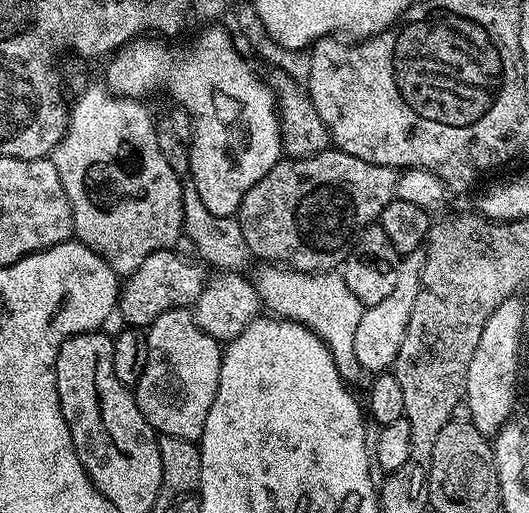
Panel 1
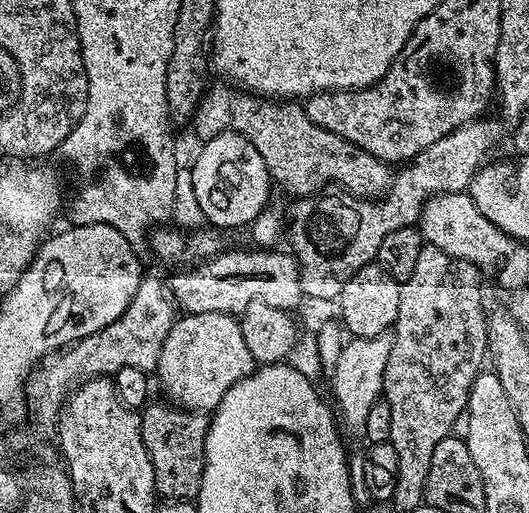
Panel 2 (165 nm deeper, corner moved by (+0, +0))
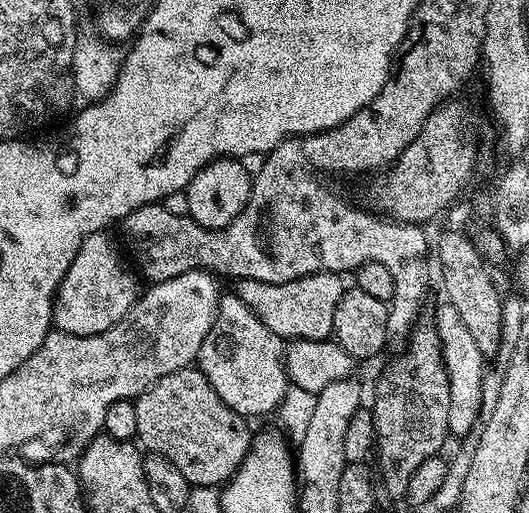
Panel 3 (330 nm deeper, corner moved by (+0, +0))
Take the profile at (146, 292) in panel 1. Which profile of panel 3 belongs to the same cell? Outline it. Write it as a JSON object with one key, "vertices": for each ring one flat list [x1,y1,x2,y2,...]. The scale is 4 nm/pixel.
{"vertices":[[339,272,310,274,285,284,236,280,234,295,242,302,246,302,249,310,285,342,326,340,332,336,334,310,338,310,338,302,346,291,344,280,345,277]]}

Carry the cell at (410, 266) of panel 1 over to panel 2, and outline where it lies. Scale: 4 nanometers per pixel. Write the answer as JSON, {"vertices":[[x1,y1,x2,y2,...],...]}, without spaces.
{"vertices":[[391,331,371,336,365,340,356,338,343,345,338,357,338,364,330,375,330,381,332,381,332,392,336,395,334,408,338,413,339,423,343,425,346,432,346,427,348,427,348,432,352,436,361,435,366,422,366,414,370,414,370,406,374,406,374,402,381,399,384,391,386,362,390,358,391,349]]}

